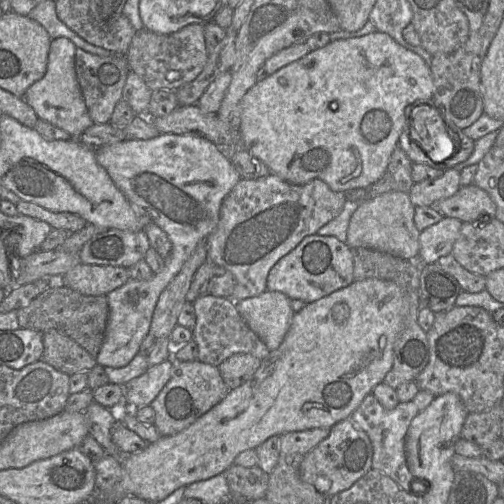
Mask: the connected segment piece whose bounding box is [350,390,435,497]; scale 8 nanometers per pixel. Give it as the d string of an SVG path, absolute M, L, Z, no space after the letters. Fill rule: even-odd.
M419 390L411 401L399 402L394 409L388 410L381 405L373 393L370 393L350 416L350 419L368 435L371 441L373 447L372 468L388 475L403 490L422 497L428 491L429 486L425 481L414 478L408 468L406 434L412 419L422 412L434 397L429 391Z

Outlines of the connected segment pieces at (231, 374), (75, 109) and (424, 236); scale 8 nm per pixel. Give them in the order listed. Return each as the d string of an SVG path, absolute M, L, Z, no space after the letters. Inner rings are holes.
M237 353L219 366L220 374L225 384L234 389L249 380L261 365L261 360L249 353Z
M58 37L52 39L45 75L33 83L22 97L33 108L39 119L65 130L72 138L79 136L93 124L76 76L76 49L77 47L68 38Z
M444 216L436 224L421 231L418 255L420 265L421 263L437 263L440 257L450 254L459 236L462 224L456 218Z

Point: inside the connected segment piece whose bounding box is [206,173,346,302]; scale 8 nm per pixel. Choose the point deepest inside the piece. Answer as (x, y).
(261, 220)

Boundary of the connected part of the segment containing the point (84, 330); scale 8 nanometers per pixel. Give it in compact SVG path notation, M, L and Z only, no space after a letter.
M55 281L50 288L38 295L27 306L17 310L17 319L21 328L42 333L55 329L73 339L94 358L101 349L108 316L109 307L106 295L83 295Z

